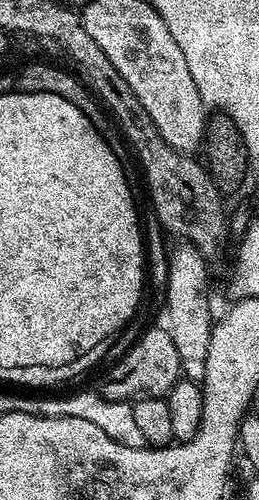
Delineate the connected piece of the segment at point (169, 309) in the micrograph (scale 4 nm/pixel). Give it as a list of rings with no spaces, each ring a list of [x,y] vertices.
[[[181,241],[169,255],[169,268],[165,271],[165,320],[163,326],[168,331],[175,349],[179,349],[181,370],[184,378],[194,381],[204,380],[207,374],[207,349],[211,333],[215,330],[215,315],[209,312],[209,299],[205,296],[205,285],[209,281],[209,267],[205,256],[190,243]]]

